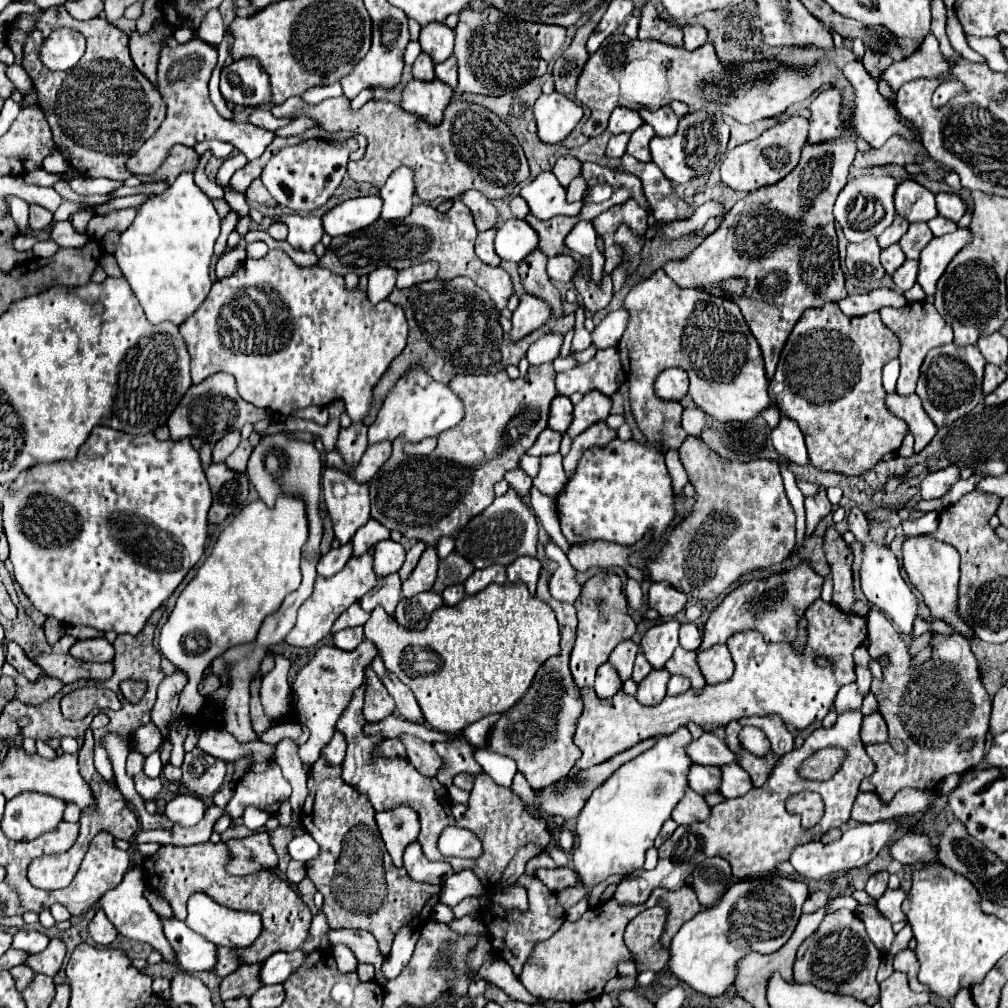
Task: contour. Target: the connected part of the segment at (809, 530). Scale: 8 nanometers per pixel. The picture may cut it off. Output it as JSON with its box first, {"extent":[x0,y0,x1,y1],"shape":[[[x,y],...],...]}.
{"extent":[805,486,833,534],"shape":[[[819,486],[817,494],[815,496],[805,496],[805,514],[807,514],[807,528],[805,528],[805,534],[813,534],[817,524],[833,512],[833,506],[831,502],[827,500],[827,494],[825,494],[825,488]]]}

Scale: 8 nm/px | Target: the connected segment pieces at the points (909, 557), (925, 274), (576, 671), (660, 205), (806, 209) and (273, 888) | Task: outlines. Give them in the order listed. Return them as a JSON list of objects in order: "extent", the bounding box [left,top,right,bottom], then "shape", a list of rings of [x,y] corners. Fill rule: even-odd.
[{"extent":[903,536,975,640],"shape":[[[927,536],[907,538],[903,544],[903,568],[905,568],[913,588],[917,588],[923,594],[923,602],[927,604],[927,608],[931,610],[931,614],[935,618],[949,624],[963,638],[967,638],[967,640],[975,638],[971,628],[967,628],[967,624],[957,616],[959,552],[953,546],[939,542],[939,540],[933,540],[933,538],[927,538]]]},{"extent":[917,228,971,296],"shape":[[[967,228],[957,230],[953,234],[945,234],[941,238],[933,238],[919,256],[919,276],[917,284],[923,288],[927,296],[935,294],[937,280],[945,272],[947,264],[953,260],[953,256],[971,242],[971,232]]]},{"extent":[569,572,635,688],"shape":[[[599,572],[593,578],[587,580],[579,600],[575,602],[579,626],[577,626],[577,642],[573,646],[569,666],[571,666],[573,680],[575,680],[575,684],[579,688],[593,686],[597,668],[609,660],[609,654],[613,652],[613,648],[619,642],[629,640],[633,636],[633,632],[635,632],[635,622],[633,622],[631,614],[627,612],[627,600],[625,600],[621,588],[623,588],[623,582],[621,582],[621,578],[617,574]],[[597,598],[605,600],[599,608],[597,608]],[[597,610],[599,610],[599,614],[597,614]]]},{"extent":[617,154,695,222],"shape":[[[623,154],[617,170],[619,172],[631,172],[641,180],[649,210],[657,222],[687,220],[695,212],[691,204],[687,204],[685,200],[681,200],[675,194],[671,182],[663,176],[663,172],[659,172],[659,168],[653,162],[641,164],[633,156]]]},{"extent":[663,136,855,378],"shape":[[[841,136],[839,140],[827,140],[827,144],[809,144],[806,143],[803,147],[803,154],[801,154],[801,160],[799,164],[793,168],[791,174],[787,174],[783,180],[771,184],[771,186],[765,186],[765,188],[759,188],[755,192],[749,192],[743,200],[739,200],[731,210],[729,214],[723,218],[719,230],[715,234],[711,234],[709,238],[705,238],[695,250],[691,250],[687,256],[683,258],[677,258],[677,260],[669,260],[663,264],[663,272],[673,280],[677,282],[681,288],[699,288],[699,286],[707,286],[707,284],[719,284],[727,278],[735,278],[735,276],[741,276],[747,280],[747,288],[745,288],[745,298],[739,298],[737,300],[737,306],[741,308],[743,312],[743,318],[751,330],[751,334],[755,336],[761,352],[763,352],[763,362],[765,362],[765,368],[767,368],[767,378],[771,378],[775,374],[775,368],[777,368],[777,362],[779,362],[779,352],[783,348],[783,344],[787,342],[787,336],[791,334],[791,328],[793,324],[801,318],[803,310],[811,308],[811,306],[823,306],[827,302],[837,302],[841,298],[847,296],[847,290],[845,290],[845,278],[843,278],[843,272],[841,272],[841,266],[839,266],[839,256],[837,256],[837,234],[835,234],[835,220],[833,220],[833,204],[837,200],[837,194],[841,192],[841,188],[847,184],[847,170],[855,158],[855,136]]]},{"extent":[145,844,311,964],"shape":[[[195,844],[195,846],[161,846],[153,856],[147,858],[149,864],[145,864],[145,884],[159,892],[171,906],[175,918],[181,921],[186,919],[187,900],[193,892],[203,892],[209,898],[213,898],[217,904],[231,908],[231,910],[249,910],[249,912],[259,912],[263,918],[263,932],[257,938],[253,946],[247,950],[241,950],[241,962],[243,964],[253,964],[261,962],[273,952],[285,950],[297,950],[307,934],[309,934],[309,924],[311,924],[311,912],[299,898],[291,886],[275,876],[269,870],[263,870],[259,874],[249,874],[249,876],[231,876],[225,872],[227,864],[227,846],[225,844]],[[151,870],[159,880],[151,880]]]}]

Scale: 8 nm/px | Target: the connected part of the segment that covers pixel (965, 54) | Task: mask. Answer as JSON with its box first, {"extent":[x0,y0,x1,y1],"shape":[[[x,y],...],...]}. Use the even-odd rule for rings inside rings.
{"extent":[946,8,986,63],"shape":[[[954,8],[947,9],[946,34],[952,47],[966,60],[986,63],[985,59],[969,48],[965,32],[957,18]]]}

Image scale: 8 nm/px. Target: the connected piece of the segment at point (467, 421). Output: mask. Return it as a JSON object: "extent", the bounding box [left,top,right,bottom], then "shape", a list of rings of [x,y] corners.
{"extent":[369,362,557,546],"shape":[[[551,362],[529,366],[527,376],[517,380],[511,380],[503,370],[491,376],[459,374],[451,380],[449,386],[465,402],[465,418],[455,428],[439,434],[439,444],[431,452],[431,456],[407,456],[403,452],[403,442],[397,438],[393,442],[391,458],[369,480],[371,518],[381,522],[389,530],[399,530],[403,536],[423,540],[429,546],[437,546],[437,540],[441,536],[455,536],[473,516],[481,514],[493,502],[493,484],[501,480],[507,470],[517,468],[519,458],[547,428],[549,406],[551,400],[557,396],[555,370]]]}

